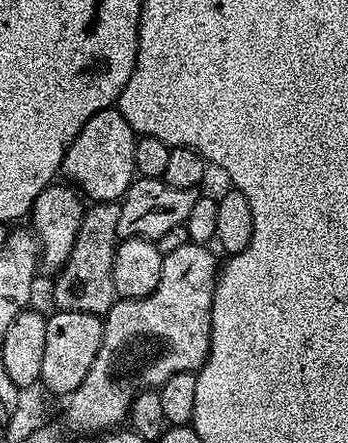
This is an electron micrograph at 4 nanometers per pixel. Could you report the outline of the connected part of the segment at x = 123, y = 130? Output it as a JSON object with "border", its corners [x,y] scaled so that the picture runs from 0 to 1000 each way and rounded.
{"border":[[[307,248],[279,253],[264,266],[253,266],[253,275],[241,275],[241,284],[230,293],[230,302],[218,302],[218,312],[195,330],[195,339],[178,359],[175,395],[193,397],[198,413],[239,445],[270,456],[339,456],[359,442],[365,429],[374,427],[374,413],[391,404],[385,384],[385,321],[391,302],[379,293],[379,284],[368,284],[368,275],[333,248]]]}

